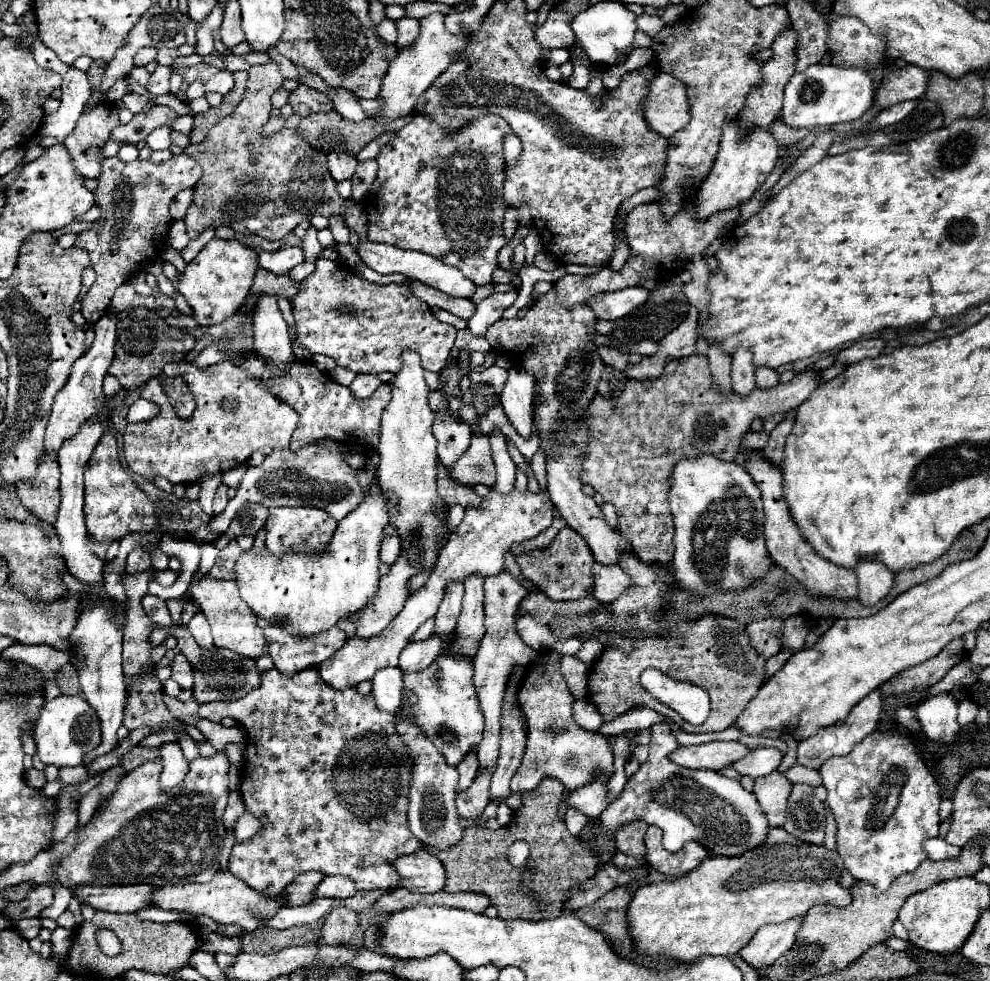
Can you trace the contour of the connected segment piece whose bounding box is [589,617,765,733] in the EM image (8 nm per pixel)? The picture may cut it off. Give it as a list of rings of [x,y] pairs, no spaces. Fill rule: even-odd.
[[[701,617],[701,621],[695,621],[693,625],[681,625],[679,621],[667,633],[669,635],[663,639],[635,639],[637,649],[629,655],[613,645],[605,647],[601,661],[597,659],[589,669],[589,701],[597,707],[603,721],[613,721],[633,707],[647,707],[663,713],[661,705],[639,683],[639,675],[647,667],[653,667],[675,681],[685,681],[705,689],[711,697],[711,713],[703,725],[691,725],[681,717],[669,717],[673,723],[687,733],[729,729],[765,681],[765,661],[761,661],[757,653],[749,649],[745,625],[725,617]]]

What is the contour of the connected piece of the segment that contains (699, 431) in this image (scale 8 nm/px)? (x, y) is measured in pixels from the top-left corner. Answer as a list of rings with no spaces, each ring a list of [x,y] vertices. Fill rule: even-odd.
[[[695,353],[683,359],[675,359],[665,365],[665,371],[655,381],[629,381],[625,391],[617,397],[603,397],[599,393],[593,397],[584,416],[583,427],[589,433],[589,451],[583,461],[581,481],[601,493],[607,503],[615,505],[619,513],[619,531],[627,541],[631,541],[639,559],[645,559],[645,563],[657,561],[659,565],[671,565],[675,553],[675,527],[667,497],[671,487],[671,469],[675,463],[683,457],[697,459],[703,455],[717,455],[721,461],[735,461],[739,443],[755,417],[765,419],[775,413],[797,409],[819,385],[821,383],[817,371],[805,369],[789,383],[779,383],[777,387],[765,391],[755,389],[749,397],[739,397],[737,393],[733,393],[733,397],[717,397],[717,393],[713,393],[713,383],[709,381],[709,365],[705,355]]]

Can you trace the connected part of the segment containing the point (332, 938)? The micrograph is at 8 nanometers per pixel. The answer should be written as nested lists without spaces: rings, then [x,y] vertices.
[[[347,907],[333,909],[323,923],[319,941],[325,945],[363,945],[363,929],[357,921],[357,913]]]

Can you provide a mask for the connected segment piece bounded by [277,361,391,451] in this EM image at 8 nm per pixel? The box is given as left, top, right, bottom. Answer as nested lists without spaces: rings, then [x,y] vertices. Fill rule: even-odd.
[[[297,361],[297,365],[289,369],[289,377],[281,381],[281,389],[277,389],[277,397],[289,403],[299,413],[299,427],[295,429],[293,441],[291,441],[293,451],[299,451],[301,447],[321,439],[333,439],[333,441],[345,443],[347,447],[357,445],[357,449],[375,451],[379,445],[381,411],[389,403],[391,389],[389,385],[383,383],[373,397],[365,401],[357,401],[349,393],[349,387],[335,383],[329,373],[321,373],[311,361],[309,365],[303,365],[301,361]]]

